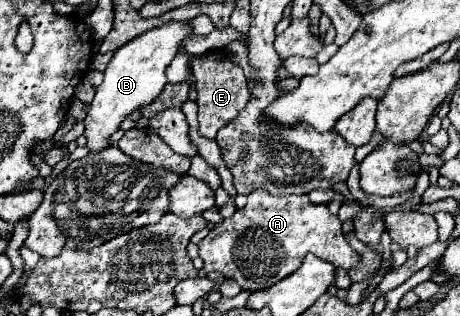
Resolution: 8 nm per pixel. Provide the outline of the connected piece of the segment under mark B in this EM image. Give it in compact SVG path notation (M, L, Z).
M171 21L171 23L165 23L157 29L151 29L143 35L139 35L137 39L129 41L119 51L115 51L115 55L107 63L105 79L97 87L95 99L89 105L89 113L85 117L85 137L87 137L89 153L99 153L101 149L109 147L111 135L119 129L121 121L127 115L131 115L133 111L155 101L155 97L159 97L159 93L163 91L163 87L167 83L165 69L169 67L169 63L177 55L179 43L189 33L191 33L189 23Z

